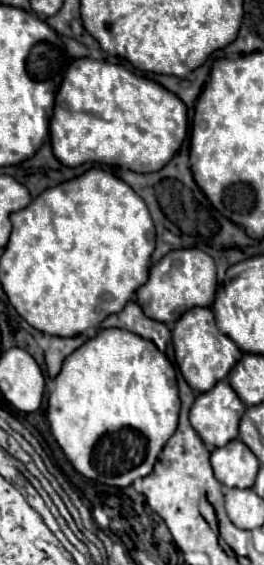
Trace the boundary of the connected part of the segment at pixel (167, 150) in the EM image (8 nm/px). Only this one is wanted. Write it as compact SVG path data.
M91 58L72 60L62 85L56 93L54 115L50 121L50 137L56 159L66 167L78 167L82 163L102 163L112 167L124 167L136 173L160 171L180 149L188 131L186 105L168 89L142 75L132 73L122 65Z

